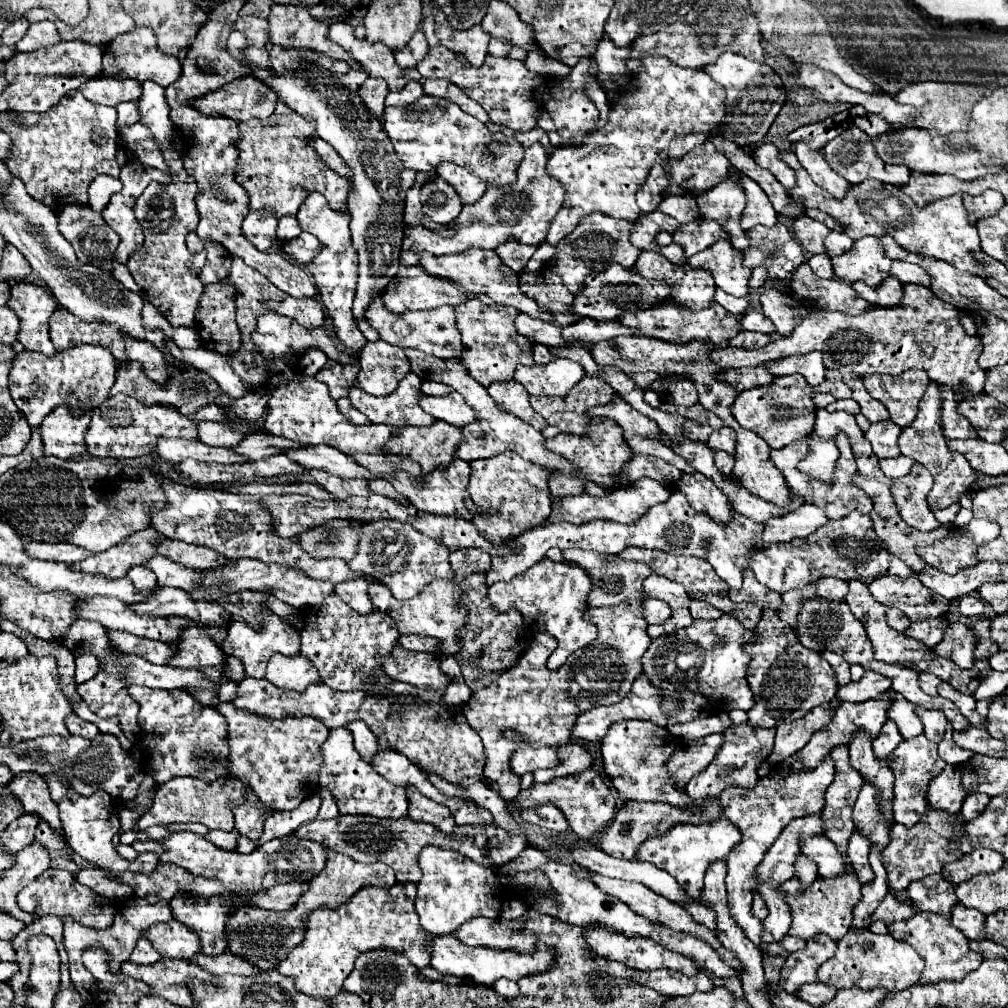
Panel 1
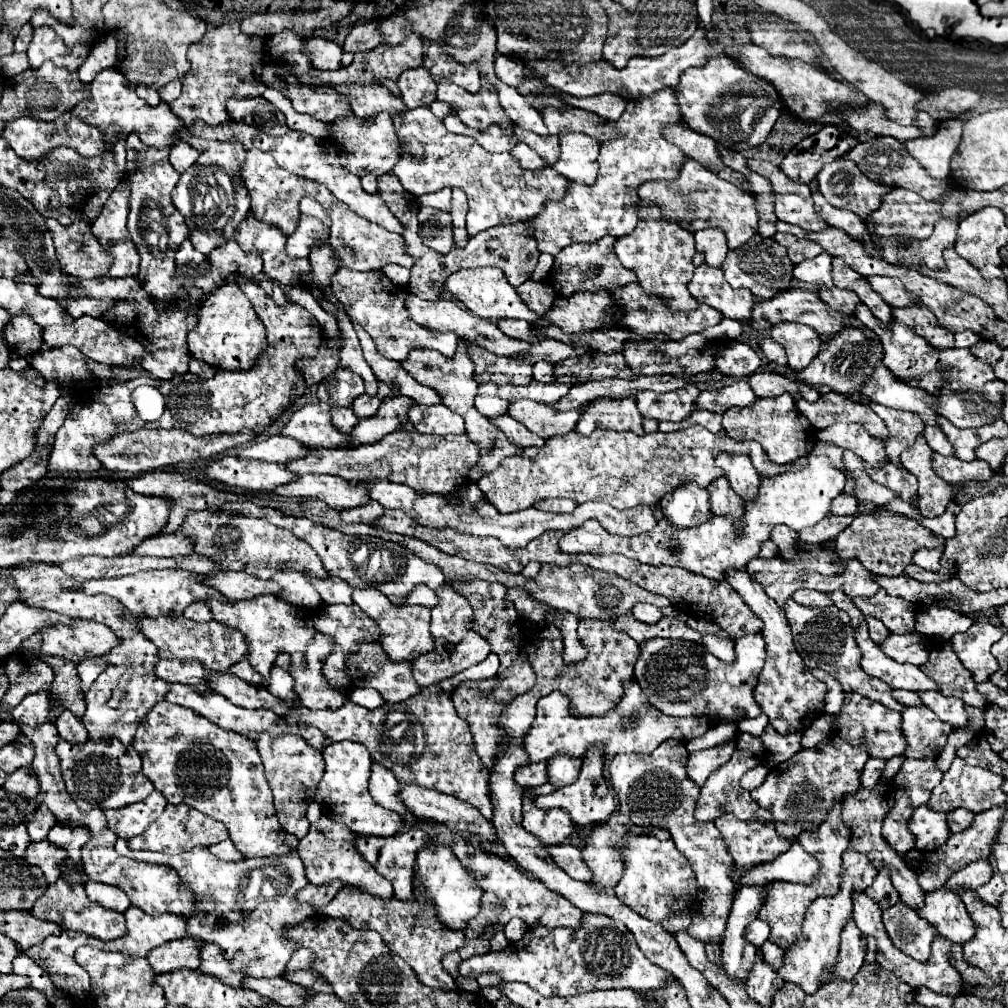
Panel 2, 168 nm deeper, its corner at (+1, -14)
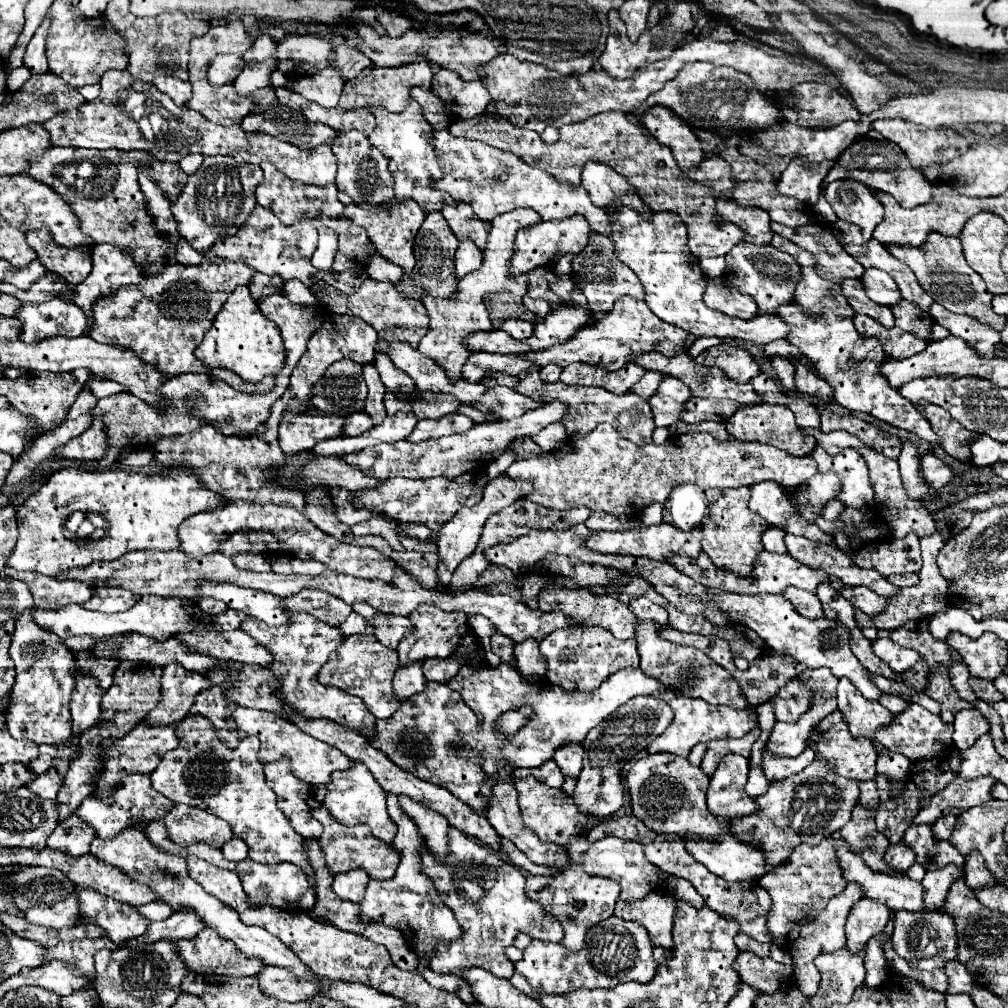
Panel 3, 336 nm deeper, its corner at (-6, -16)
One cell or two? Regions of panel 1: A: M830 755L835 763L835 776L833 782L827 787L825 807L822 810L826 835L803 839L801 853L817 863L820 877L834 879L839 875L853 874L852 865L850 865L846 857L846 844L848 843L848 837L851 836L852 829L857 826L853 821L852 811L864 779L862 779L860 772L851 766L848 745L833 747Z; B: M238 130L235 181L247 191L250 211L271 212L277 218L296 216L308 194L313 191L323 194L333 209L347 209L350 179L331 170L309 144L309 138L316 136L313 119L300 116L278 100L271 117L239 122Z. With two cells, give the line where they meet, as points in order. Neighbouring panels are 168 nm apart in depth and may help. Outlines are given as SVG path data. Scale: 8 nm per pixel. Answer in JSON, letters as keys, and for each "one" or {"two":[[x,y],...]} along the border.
{"A":{"two":[[826,835],[836,846],[845,855]]},"B":"one"}

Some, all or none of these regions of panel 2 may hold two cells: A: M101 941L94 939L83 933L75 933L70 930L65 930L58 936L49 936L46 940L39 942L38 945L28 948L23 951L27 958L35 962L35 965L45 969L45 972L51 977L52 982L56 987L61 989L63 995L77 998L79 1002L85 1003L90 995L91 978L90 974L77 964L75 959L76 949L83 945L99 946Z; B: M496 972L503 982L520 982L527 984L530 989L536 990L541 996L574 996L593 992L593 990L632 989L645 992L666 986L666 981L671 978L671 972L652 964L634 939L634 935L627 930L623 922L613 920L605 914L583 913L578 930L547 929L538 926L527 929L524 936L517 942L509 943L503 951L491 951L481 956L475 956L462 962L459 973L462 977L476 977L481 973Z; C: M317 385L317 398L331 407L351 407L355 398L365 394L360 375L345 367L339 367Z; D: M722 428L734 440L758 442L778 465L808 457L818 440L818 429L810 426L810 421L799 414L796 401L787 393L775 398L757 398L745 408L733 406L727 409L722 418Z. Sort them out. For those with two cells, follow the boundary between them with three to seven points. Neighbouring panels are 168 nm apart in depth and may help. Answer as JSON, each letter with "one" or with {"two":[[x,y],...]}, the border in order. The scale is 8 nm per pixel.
{"A":"one","B":"one","C":"one","D":"one"}

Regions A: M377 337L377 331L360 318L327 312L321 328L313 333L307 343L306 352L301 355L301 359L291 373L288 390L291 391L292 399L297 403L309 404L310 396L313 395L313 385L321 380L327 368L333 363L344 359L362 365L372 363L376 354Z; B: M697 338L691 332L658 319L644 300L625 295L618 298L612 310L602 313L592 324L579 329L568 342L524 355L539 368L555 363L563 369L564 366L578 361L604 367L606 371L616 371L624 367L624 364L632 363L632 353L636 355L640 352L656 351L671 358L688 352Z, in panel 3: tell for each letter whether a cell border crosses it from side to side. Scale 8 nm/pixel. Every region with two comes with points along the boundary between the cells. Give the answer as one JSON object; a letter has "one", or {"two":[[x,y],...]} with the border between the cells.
{"A":"one","B":"one"}

